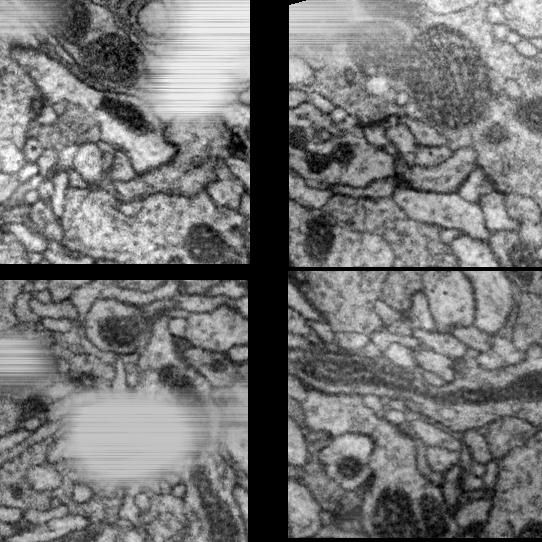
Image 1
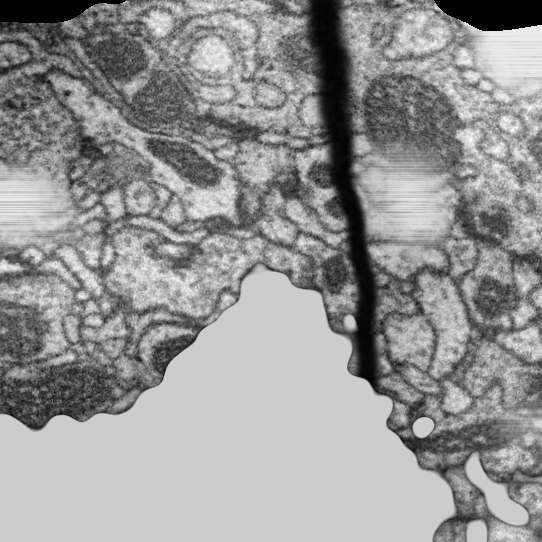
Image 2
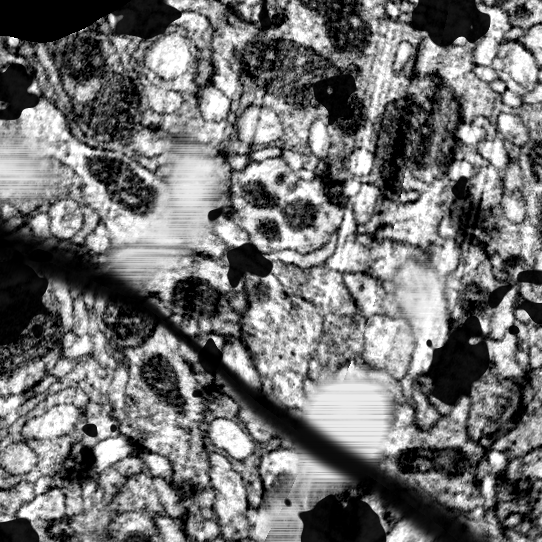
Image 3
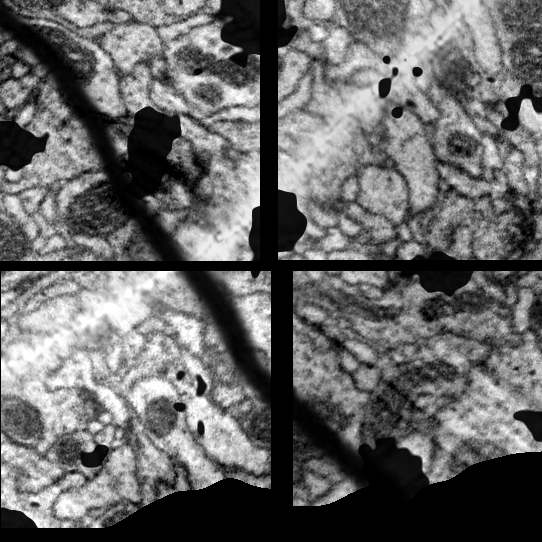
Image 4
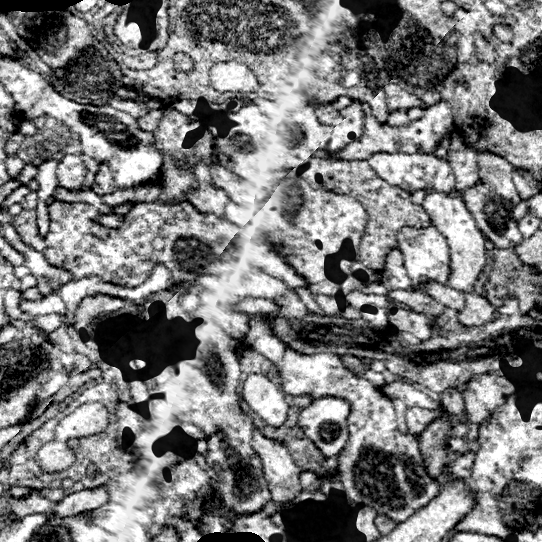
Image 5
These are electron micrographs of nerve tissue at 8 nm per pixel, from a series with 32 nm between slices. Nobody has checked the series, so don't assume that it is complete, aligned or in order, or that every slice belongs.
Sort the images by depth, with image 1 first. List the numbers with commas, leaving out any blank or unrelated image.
1, 5, 2, 3, 4

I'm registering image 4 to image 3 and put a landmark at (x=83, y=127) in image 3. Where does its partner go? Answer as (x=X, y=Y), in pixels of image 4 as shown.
(x=15, y=0)

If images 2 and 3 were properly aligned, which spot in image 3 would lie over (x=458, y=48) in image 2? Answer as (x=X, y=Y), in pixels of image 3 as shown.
(x=480, y=46)

